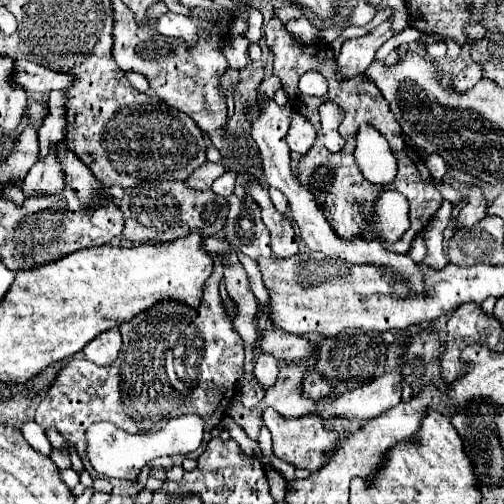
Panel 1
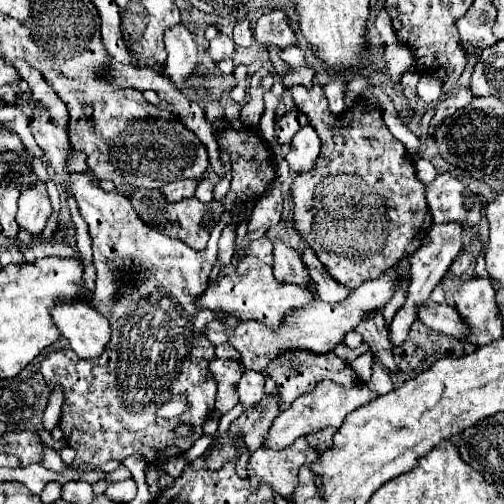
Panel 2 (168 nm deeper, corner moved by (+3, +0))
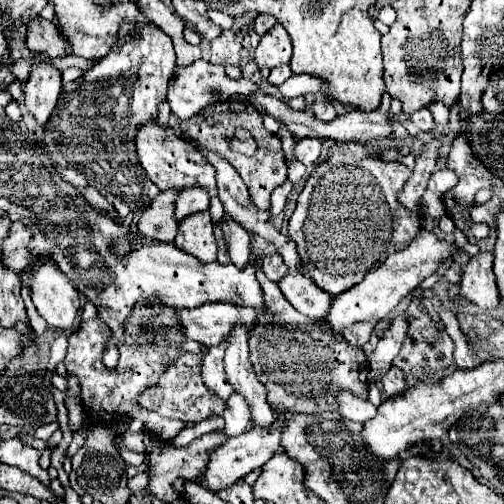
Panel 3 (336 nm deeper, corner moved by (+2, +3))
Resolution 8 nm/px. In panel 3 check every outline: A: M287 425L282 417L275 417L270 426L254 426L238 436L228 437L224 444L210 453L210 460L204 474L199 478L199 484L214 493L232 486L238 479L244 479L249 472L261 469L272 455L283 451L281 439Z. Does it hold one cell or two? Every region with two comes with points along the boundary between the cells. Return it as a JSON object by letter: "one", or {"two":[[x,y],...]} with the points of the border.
{"A":"one"}

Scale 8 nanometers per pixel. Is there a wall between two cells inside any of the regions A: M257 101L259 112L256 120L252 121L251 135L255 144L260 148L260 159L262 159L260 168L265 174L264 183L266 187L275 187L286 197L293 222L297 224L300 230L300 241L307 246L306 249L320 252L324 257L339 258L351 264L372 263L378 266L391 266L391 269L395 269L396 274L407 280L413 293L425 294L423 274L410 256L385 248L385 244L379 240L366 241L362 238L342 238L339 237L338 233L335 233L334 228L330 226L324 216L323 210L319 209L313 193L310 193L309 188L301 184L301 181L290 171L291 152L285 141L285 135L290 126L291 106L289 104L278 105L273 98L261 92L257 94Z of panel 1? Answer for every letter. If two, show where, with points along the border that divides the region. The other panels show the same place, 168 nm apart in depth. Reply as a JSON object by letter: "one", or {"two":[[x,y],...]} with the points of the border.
{"A":"one"}

